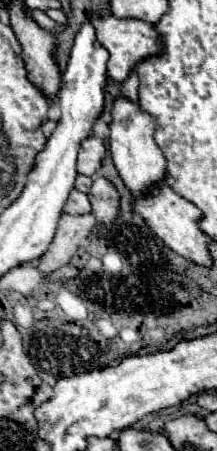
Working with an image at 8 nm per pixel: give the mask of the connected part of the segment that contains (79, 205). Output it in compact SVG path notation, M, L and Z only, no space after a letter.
M72 189L70 191L70 197L66 201L64 213L68 213L68 215L80 215L80 213L88 213L88 211L90 211L88 195L86 193L80 193L78 189Z

